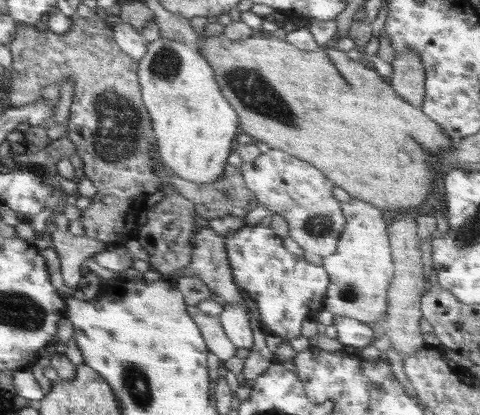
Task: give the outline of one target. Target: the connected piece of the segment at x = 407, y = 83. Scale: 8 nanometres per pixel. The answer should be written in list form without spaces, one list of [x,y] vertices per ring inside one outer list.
[[[405,50],[396,54],[392,62],[393,73],[389,78],[391,89],[400,100],[407,101],[408,105],[421,107],[424,102],[425,72],[418,52]]]

